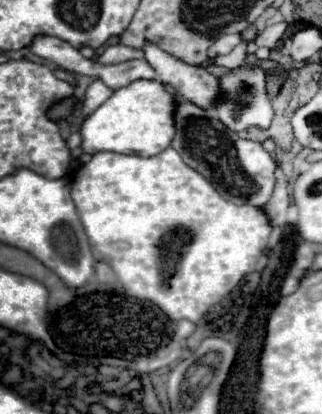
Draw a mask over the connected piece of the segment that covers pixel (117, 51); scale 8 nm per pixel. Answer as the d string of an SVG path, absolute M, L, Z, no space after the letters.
M114 44L114 46L108 46L100 56L98 56L98 62L108 66L108 64L120 64L120 62L126 62L126 60L132 60L132 58L144 58L144 52L136 52L136 50L130 50L128 46L122 46L122 44Z

